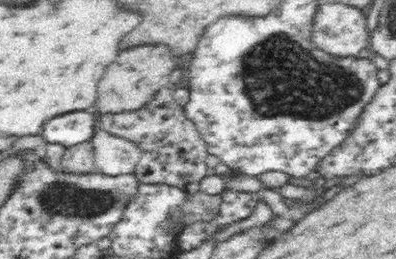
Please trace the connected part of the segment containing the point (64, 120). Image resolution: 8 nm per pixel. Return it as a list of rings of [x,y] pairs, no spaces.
[[[90,110],[71,112],[51,118],[41,126],[39,135],[49,144],[62,144],[70,147],[83,141],[89,141],[94,126]]]

